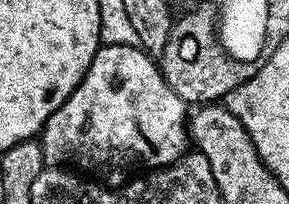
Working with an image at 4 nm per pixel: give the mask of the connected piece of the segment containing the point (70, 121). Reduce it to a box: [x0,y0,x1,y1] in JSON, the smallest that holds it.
[39,43,187,185]

